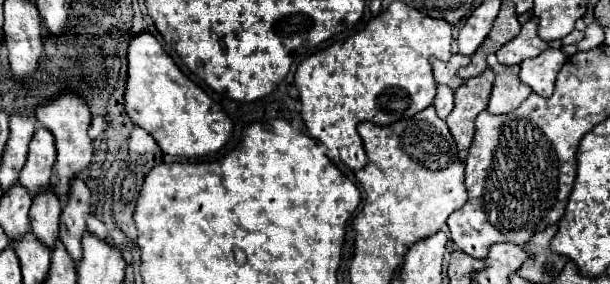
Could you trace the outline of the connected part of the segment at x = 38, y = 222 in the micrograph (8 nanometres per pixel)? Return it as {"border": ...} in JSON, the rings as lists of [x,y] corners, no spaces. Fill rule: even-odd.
{"border":[[[51,190],[39,192],[33,198],[33,206],[29,210],[31,230],[33,234],[53,248],[55,240],[59,238],[59,214],[61,214],[61,200]]]}

